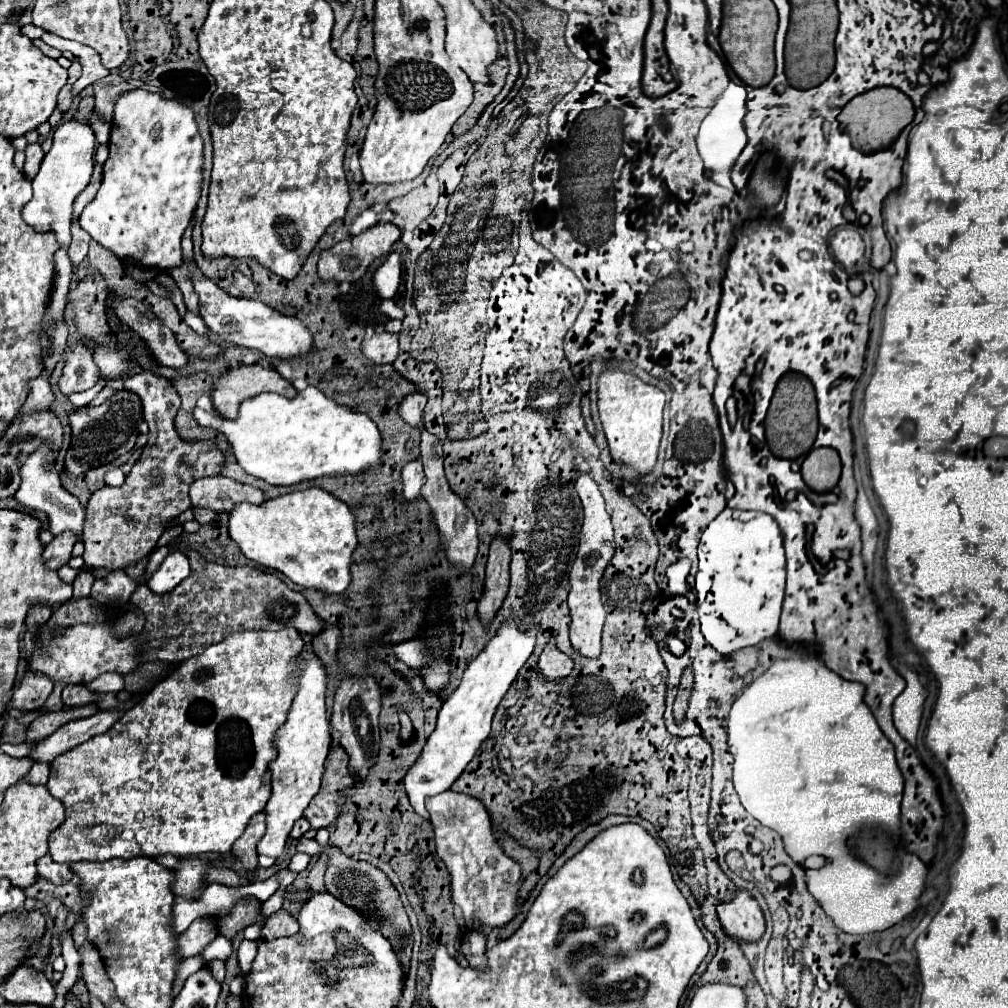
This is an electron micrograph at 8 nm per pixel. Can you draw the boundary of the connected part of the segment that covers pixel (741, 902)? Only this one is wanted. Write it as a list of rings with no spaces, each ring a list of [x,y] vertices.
[[[738,891],[732,901],[720,903],[718,917],[726,935],[736,941],[756,943],[766,929],[762,909],[748,891]]]

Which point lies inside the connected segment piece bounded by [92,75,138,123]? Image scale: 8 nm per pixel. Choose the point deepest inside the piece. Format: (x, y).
(107, 90)

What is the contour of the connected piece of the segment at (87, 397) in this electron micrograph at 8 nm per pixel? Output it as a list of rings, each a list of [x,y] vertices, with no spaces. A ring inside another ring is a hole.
[[[98,381],[92,389],[88,389],[88,391],[82,391],[82,393],[74,393],[74,395],[70,395],[70,401],[76,405],[76,407],[86,407],[102,389],[104,389],[104,381]]]

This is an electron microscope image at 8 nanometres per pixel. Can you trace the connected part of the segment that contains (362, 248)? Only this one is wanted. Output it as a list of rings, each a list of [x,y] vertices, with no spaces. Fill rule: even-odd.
[[[378,223],[366,231],[362,231],[360,235],[354,235],[354,237],[348,237],[340,243],[336,243],[334,247],[326,249],[320,253],[320,261],[318,261],[318,277],[322,281],[336,281],[336,283],[342,283],[342,281],[356,281],[360,279],[368,265],[380,257],[380,255],[386,255],[392,245],[400,239],[400,229],[394,225],[394,223]]]

